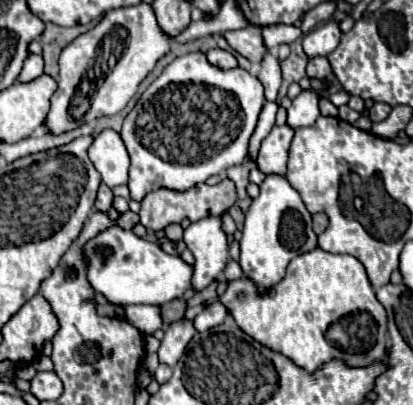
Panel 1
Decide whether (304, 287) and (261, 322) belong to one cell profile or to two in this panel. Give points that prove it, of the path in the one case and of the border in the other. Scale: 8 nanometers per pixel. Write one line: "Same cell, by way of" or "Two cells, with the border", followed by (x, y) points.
Same cell, by way of (295, 280)

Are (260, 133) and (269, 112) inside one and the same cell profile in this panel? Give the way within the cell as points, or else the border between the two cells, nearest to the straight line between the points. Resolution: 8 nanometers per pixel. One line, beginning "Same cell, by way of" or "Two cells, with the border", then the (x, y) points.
Same cell, by way of (265, 123)

